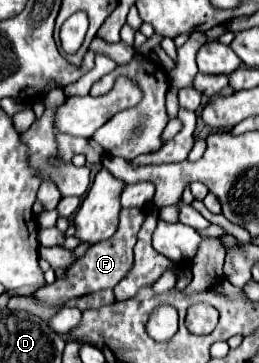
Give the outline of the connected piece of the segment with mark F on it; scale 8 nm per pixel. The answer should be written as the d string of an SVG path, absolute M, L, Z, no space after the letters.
M124 208L120 212L118 230L112 238L90 246L88 252L72 268L68 268L68 278L66 280L44 286L34 296L38 300L50 304L50 306L60 306L68 298L86 296L86 294L92 294L92 292L98 292L98 290L104 290L104 288L114 288L132 270L132 264L134 264L134 254L132 254L134 238L136 238L136 234L138 234L138 230L144 222L144 212L146 212L144 208Z

